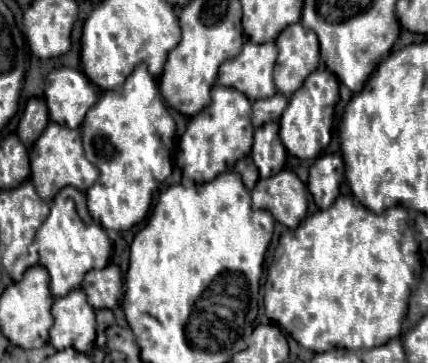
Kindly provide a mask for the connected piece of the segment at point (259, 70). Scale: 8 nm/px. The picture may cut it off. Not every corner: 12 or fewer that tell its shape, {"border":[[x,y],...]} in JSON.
{"border":[[246,43],[218,83],[250,101],[276,93],[274,43]]}

